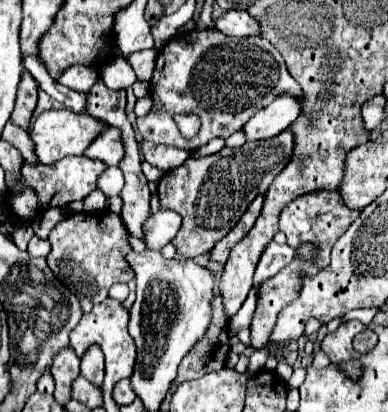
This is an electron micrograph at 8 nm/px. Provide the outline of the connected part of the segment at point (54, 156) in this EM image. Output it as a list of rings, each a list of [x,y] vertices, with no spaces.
[[[50,109],[50,111],[44,111],[34,121],[34,125],[30,129],[30,137],[36,145],[38,161],[44,165],[50,165],[50,163],[56,163],[68,155],[84,155],[86,147],[90,147],[92,141],[106,129],[110,129],[106,123],[102,123],[100,119],[94,119],[88,113],[74,113],[70,109],[62,109],[62,111]]]

